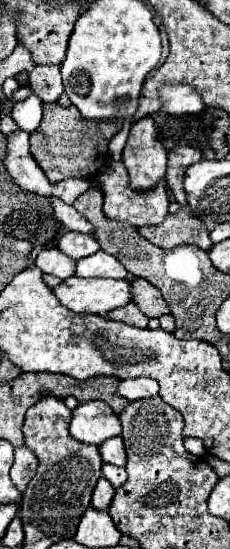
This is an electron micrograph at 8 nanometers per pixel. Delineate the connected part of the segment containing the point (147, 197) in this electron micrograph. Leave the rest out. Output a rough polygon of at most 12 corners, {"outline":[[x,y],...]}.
{"outline":[[123,163],[95,177],[103,213],[133,227],[159,225],[169,213],[163,179],[131,189]]}

